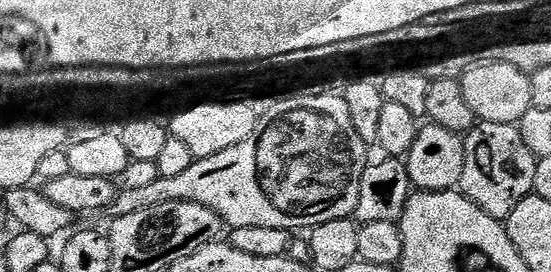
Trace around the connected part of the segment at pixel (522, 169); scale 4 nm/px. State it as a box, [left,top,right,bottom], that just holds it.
[461,120,535,222]

